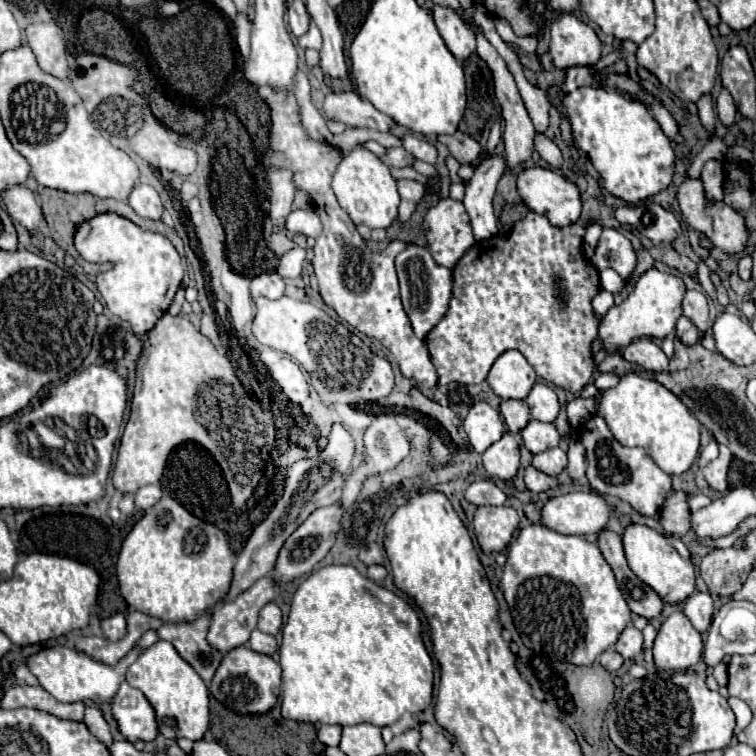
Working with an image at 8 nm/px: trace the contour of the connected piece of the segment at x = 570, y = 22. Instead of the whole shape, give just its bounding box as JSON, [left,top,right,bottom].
[550,14,602,70]

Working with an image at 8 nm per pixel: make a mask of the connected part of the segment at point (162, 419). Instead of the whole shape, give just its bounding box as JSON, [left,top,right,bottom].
[112,312,276,508]

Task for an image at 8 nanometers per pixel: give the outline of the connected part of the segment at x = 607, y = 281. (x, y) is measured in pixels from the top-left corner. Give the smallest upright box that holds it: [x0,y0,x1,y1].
[600,268,624,294]

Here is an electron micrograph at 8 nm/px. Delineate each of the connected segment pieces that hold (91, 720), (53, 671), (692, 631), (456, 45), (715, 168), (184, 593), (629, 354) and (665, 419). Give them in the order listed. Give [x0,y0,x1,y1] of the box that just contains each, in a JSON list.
[[84,706,112,746],[26,644,142,702],[654,612,702,670],[432,4,476,60],[702,160,724,200],[116,494,236,622],[622,338,668,372],[600,374,700,474]]

